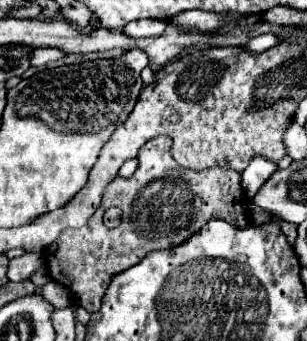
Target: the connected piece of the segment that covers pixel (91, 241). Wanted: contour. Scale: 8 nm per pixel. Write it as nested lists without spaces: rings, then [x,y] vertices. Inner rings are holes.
[[[164,135],[154,137],[152,141],[148,141],[140,149],[138,169],[134,171],[134,175],[132,177],[120,177],[118,175],[106,187],[104,197],[102,197],[102,205],[90,217],[90,221],[80,229],[66,229],[64,233],[60,233],[60,237],[56,239],[56,247],[50,249],[48,255],[46,255],[50,275],[56,283],[70,289],[72,297],[76,299],[76,303],[80,307],[94,313],[94,311],[100,309],[104,291],[106,291],[112,275],[136,265],[150,251],[182,245],[194,233],[198,233],[204,223],[208,223],[214,217],[224,219],[224,221],[234,225],[236,223],[236,213],[242,211],[242,227],[246,227],[248,225],[248,213],[246,213],[246,207],[244,207],[244,199],[246,197],[244,197],[244,191],[242,191],[242,185],[240,185],[240,173],[238,171],[224,169],[224,167],[212,167],[212,169],[204,169],[204,171],[184,169],[170,155],[170,137],[164,137]],[[108,207],[120,207],[122,209],[122,223],[116,229],[108,229],[102,223],[102,215]]]

